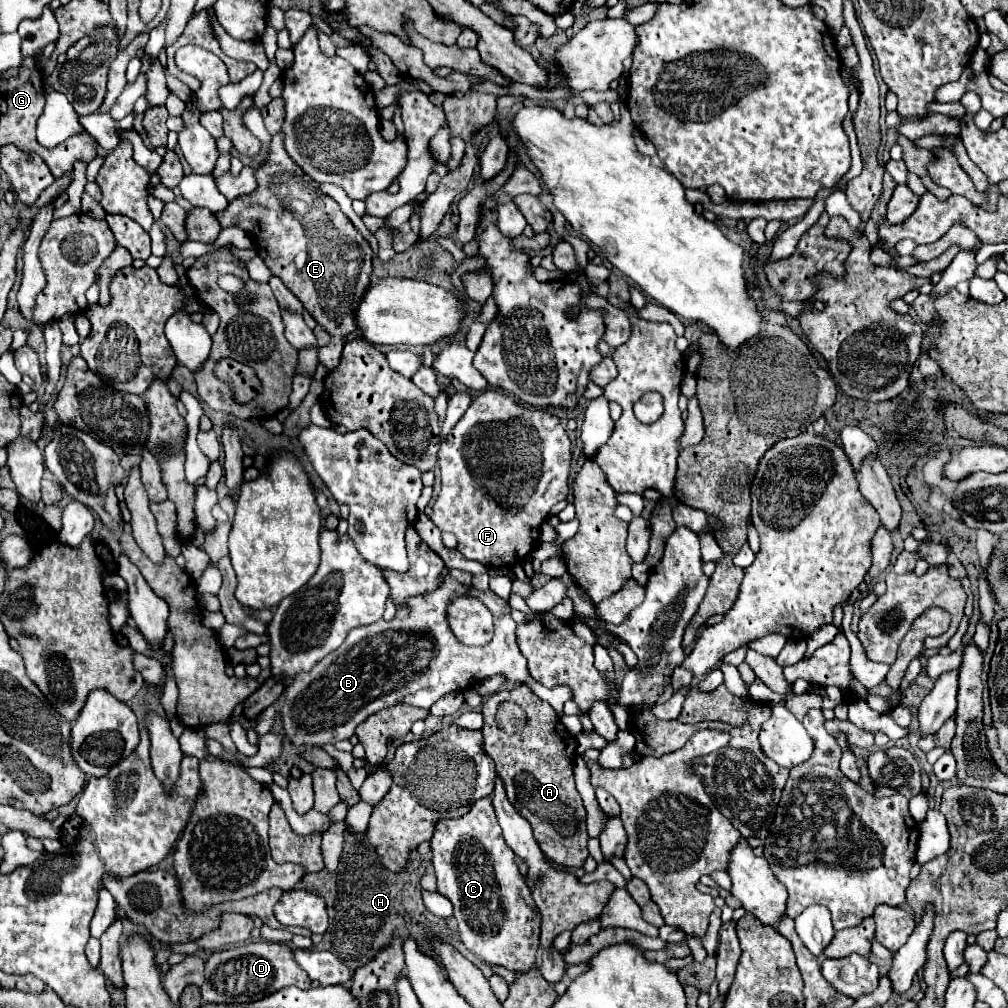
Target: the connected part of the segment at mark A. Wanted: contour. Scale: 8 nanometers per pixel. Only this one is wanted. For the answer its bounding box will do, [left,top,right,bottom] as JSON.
[480,686,588,868]

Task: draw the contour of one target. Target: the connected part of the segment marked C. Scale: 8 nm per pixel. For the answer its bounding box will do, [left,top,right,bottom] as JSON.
[430,798,542,972]

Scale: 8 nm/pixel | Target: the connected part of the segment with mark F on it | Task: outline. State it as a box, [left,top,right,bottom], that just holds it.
[432,390,570,570]

